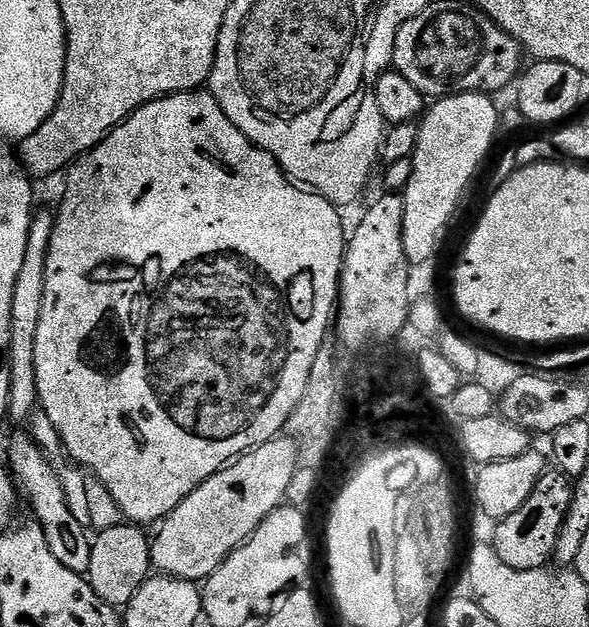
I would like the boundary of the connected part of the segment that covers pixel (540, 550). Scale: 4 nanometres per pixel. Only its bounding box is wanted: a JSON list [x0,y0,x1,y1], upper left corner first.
[493,473,573,570]

